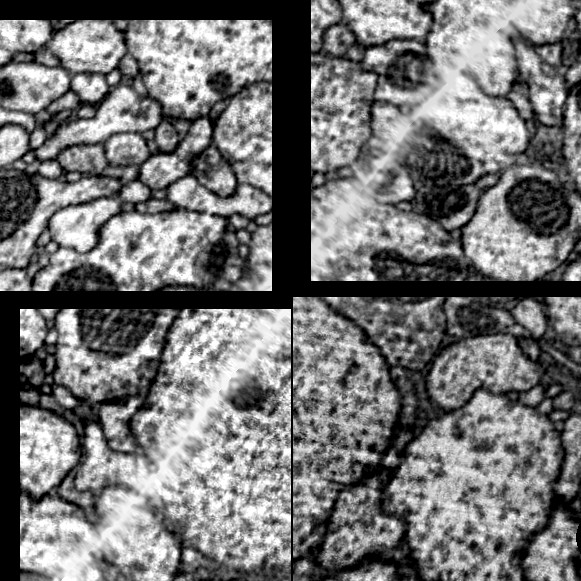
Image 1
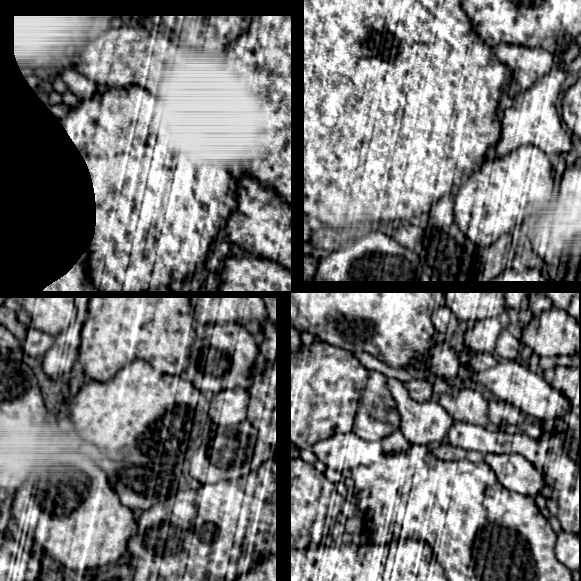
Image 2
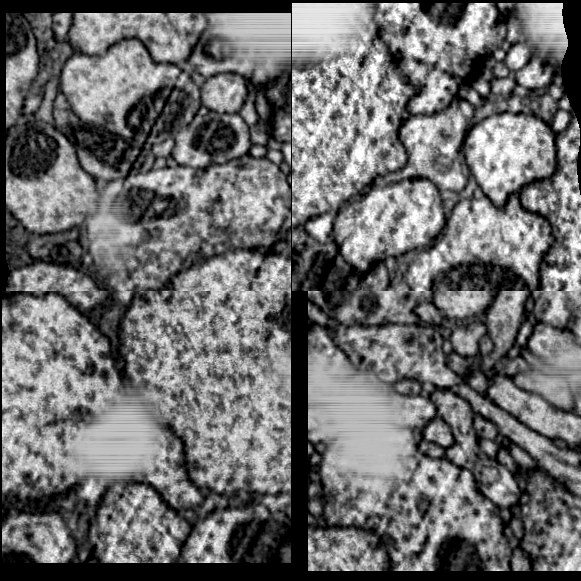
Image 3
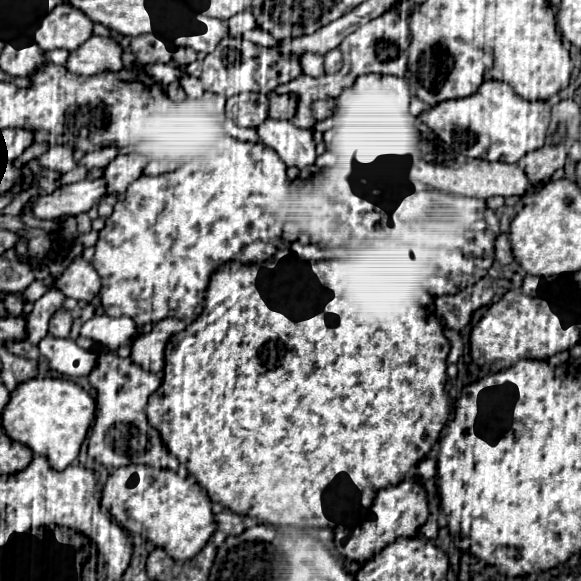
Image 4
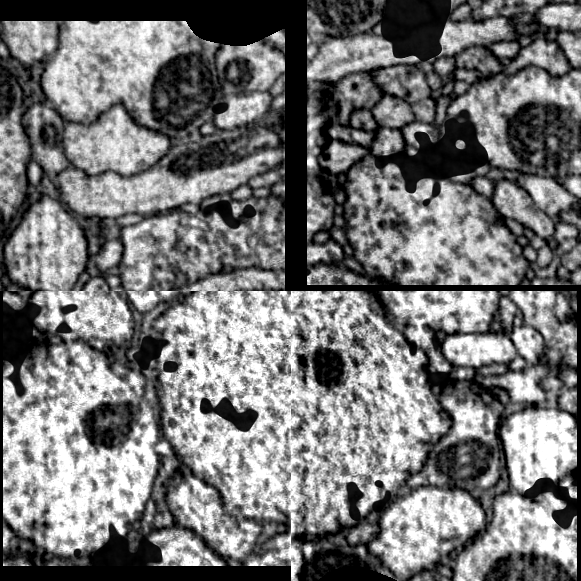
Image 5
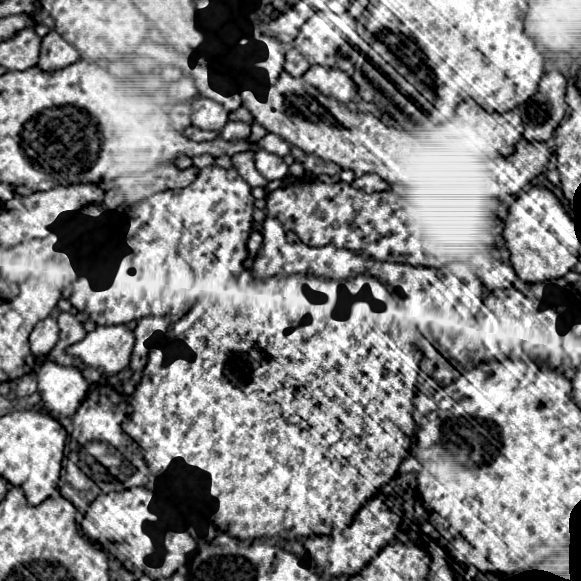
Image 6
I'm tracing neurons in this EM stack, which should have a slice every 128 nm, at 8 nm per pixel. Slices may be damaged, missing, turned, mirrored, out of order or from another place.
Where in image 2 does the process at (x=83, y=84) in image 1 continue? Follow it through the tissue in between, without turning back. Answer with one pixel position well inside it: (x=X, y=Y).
(x=484, y=338)

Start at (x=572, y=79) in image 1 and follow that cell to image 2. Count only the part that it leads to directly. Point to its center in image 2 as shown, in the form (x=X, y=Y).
(x=4, y=338)

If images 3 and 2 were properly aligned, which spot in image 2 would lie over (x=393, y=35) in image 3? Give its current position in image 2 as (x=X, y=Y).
(x=476, y=14)

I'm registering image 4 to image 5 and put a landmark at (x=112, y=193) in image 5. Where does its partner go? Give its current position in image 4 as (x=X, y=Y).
(x=495, y=177)

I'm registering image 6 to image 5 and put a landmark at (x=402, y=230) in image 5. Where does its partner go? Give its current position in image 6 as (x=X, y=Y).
(x=204, y=237)

